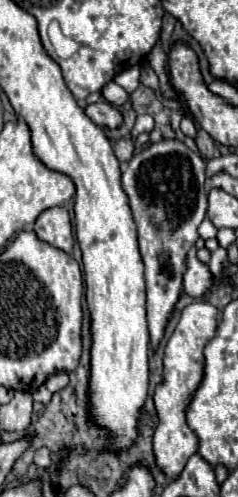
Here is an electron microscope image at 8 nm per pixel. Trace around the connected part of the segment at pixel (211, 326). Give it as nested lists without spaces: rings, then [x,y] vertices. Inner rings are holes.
[[[196,301],[188,305],[182,311],[180,321],[164,349],[164,381],[156,387],[154,393],[154,403],[158,411],[158,427],[154,433],[154,455],[156,455],[156,463],[162,467],[168,479],[176,479],[184,469],[186,461],[190,459],[190,455],[198,451],[198,437],[186,423],[186,411],[192,395],[196,393],[204,377],[202,351],[216,333],[216,317],[218,317],[216,307],[206,301]]]

